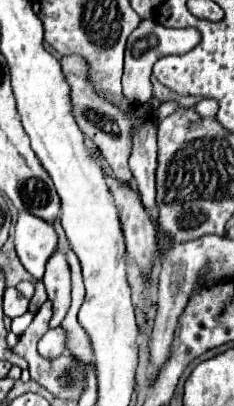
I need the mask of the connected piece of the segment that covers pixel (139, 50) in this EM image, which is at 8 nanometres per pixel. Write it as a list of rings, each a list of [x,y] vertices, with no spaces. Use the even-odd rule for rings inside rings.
[[[142,20],[140,26],[130,34],[128,44],[126,44],[126,58],[124,58],[124,76],[122,76],[122,88],[124,88],[124,96],[134,104],[140,106],[146,100],[152,98],[152,66],[156,64],[156,60],[160,60],[162,56],[168,54],[178,54],[178,52],[188,52],[192,50],[196,44],[200,42],[200,34],[196,32],[196,28],[184,28],[184,30],[174,30],[174,28],[166,28],[156,24],[154,20]]]

